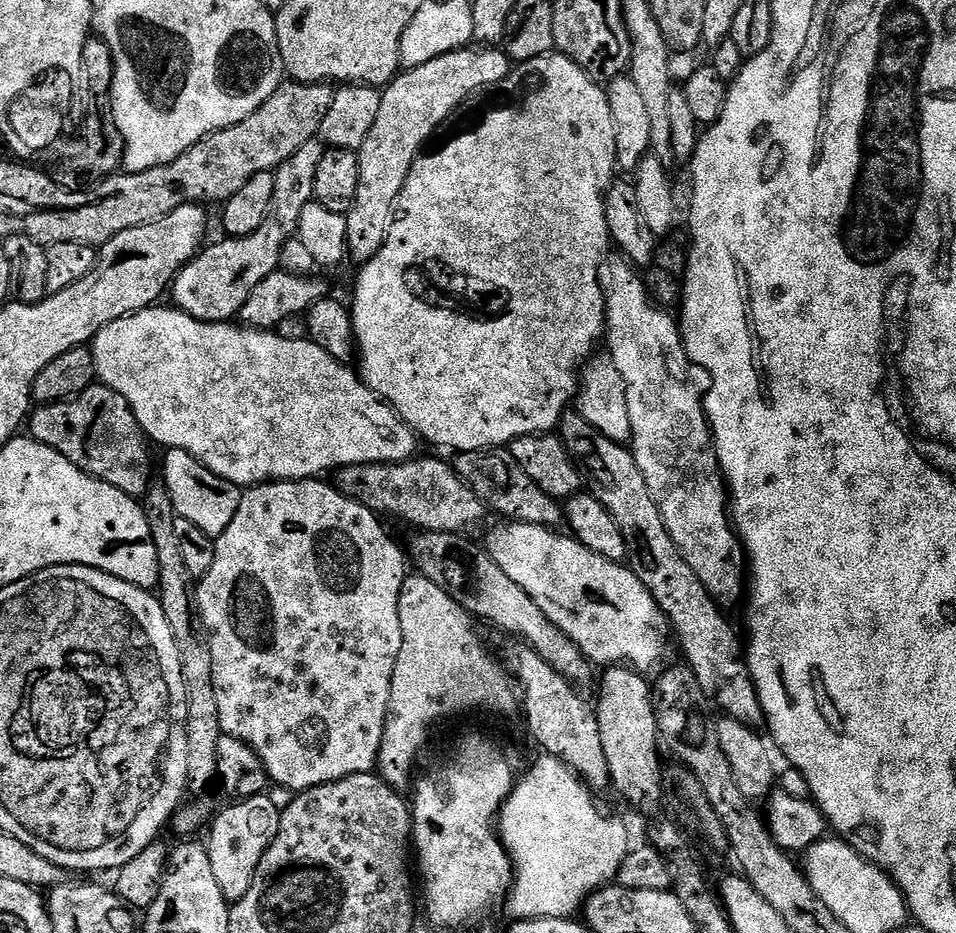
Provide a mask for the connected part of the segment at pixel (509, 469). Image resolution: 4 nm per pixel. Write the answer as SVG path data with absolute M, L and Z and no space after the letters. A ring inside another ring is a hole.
M494 448L483 452L462 452L455 457L454 467L458 478L489 509L492 508L508 522L518 524L533 524L543 528L559 529L565 523L564 510L561 501L555 500L534 478L526 475L526 470L514 462L511 451L504 448ZM560 524L560 525L559 525Z

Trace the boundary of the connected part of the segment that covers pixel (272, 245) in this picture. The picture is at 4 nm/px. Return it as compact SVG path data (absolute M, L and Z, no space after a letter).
M319 139L311 140L302 146L302 150L298 150L298 154L294 154L294 158L276 169L272 205L262 226L258 226L254 234L223 238L217 244L209 243L195 260L189 260L181 268L170 289L171 303L175 307L202 322L222 324L239 317L246 298L254 294L254 286L280 268L282 246L296 236L302 210L313 203L314 174L318 174L318 162L322 162L325 150L325 145Z

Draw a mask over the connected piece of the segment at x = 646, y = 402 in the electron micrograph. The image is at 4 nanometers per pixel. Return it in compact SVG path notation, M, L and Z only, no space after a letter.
M619 254L609 255L600 265L600 285L604 291L604 323L606 325L606 341L608 340L606 352L611 356L614 366L618 366L618 374L622 374L622 382L626 382L626 406L630 406L630 426L632 427L630 441L632 457L638 462L638 470L642 470L642 478L646 478L646 486L662 514L662 522L666 526L670 538L674 538L674 546L678 546L682 558L686 558L686 562L690 562L690 570L694 570L694 574L698 574L698 582L702 582L702 586L706 586L706 590L721 606L736 604L739 600L741 603L746 592L746 553L738 543L738 533L730 519L730 493L724 479L724 471L720 469L720 460L716 457L716 446L712 443L712 429L708 427L708 415L704 413L706 388L705 385L700 385L700 380L696 377L697 369L694 367L692 359L686 354L684 340L680 337L680 325L677 317L671 316L668 313L671 311L654 303L652 295L648 292L645 277Z

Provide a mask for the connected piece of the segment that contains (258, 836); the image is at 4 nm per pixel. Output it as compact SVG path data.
M267 794L249 800L238 800L229 805L229 808L224 808L221 812L219 809L215 813L206 847L210 854L210 867L214 870L218 886L222 886L222 894L228 901L235 902L243 898L246 890L250 890L254 874L278 834L281 811L273 805Z

